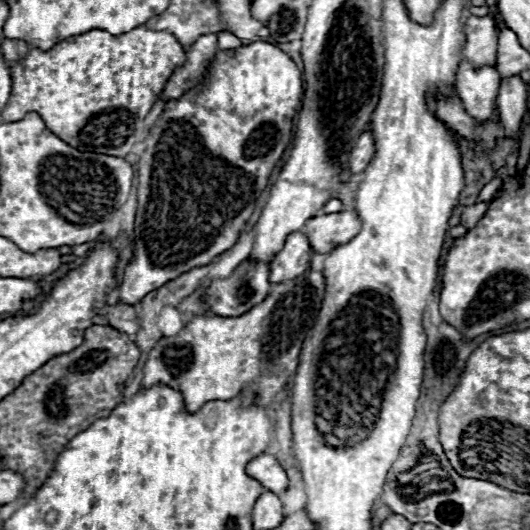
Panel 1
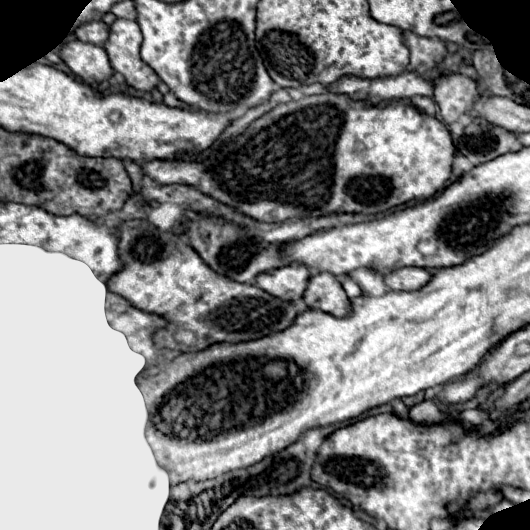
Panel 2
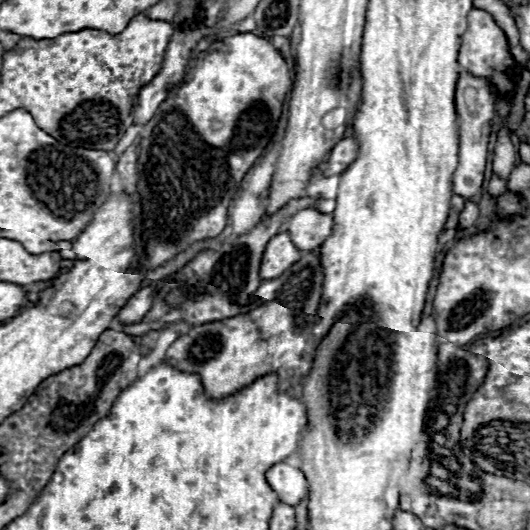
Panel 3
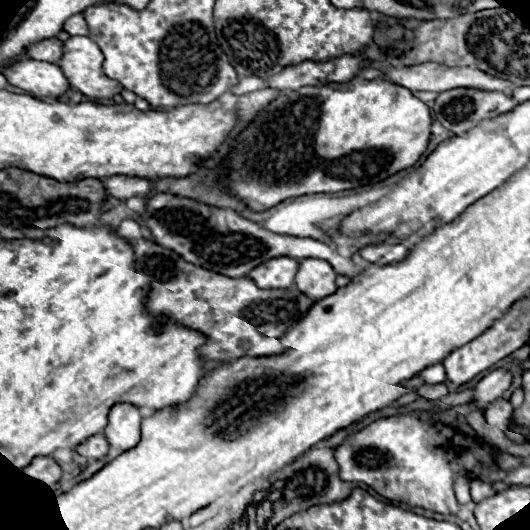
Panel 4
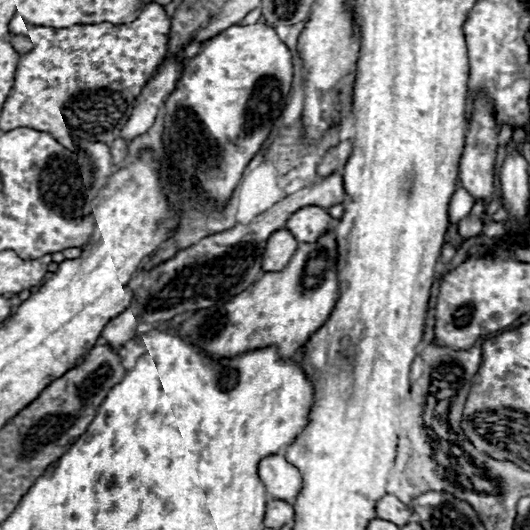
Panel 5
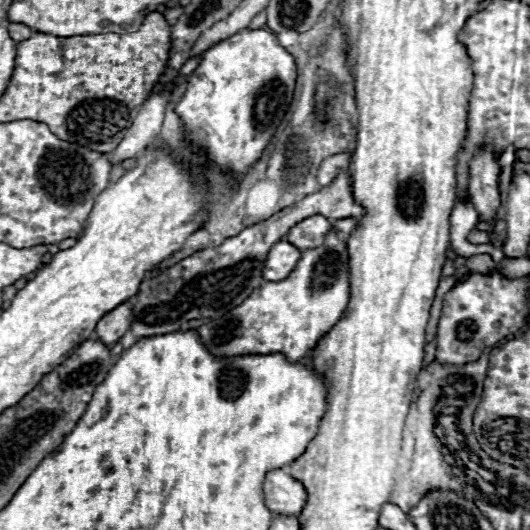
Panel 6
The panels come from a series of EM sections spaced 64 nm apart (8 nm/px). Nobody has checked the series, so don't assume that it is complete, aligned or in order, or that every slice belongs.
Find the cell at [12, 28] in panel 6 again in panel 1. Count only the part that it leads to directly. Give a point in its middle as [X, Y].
[12, 50]

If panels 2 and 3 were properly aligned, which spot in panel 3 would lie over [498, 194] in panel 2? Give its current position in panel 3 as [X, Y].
[328, 30]

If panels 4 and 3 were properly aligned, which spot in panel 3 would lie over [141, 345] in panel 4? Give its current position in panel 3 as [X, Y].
[243, 417]

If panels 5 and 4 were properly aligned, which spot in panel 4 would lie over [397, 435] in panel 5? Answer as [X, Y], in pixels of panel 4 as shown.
[232, 489]

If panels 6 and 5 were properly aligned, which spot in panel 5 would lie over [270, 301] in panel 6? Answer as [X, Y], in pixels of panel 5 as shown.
[266, 292]

